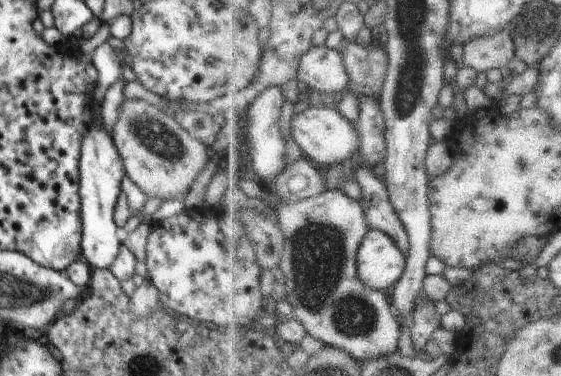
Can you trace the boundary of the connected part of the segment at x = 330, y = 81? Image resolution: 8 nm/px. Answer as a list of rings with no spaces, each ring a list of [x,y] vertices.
[[[315,46],[301,62],[299,80],[314,91],[331,94],[347,91],[350,74],[345,52],[325,46]]]

